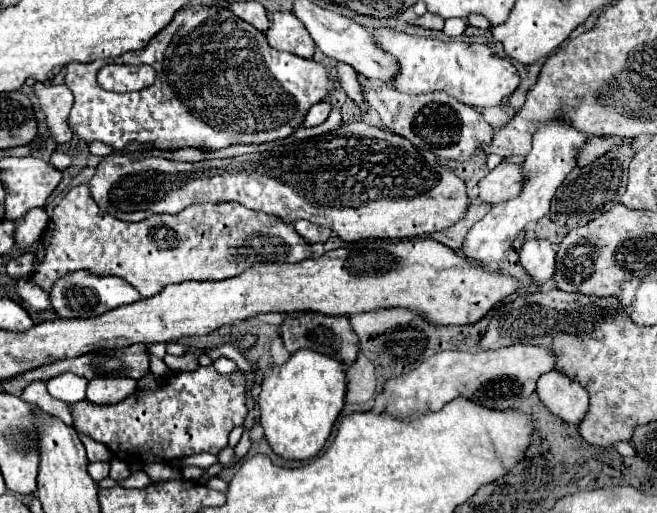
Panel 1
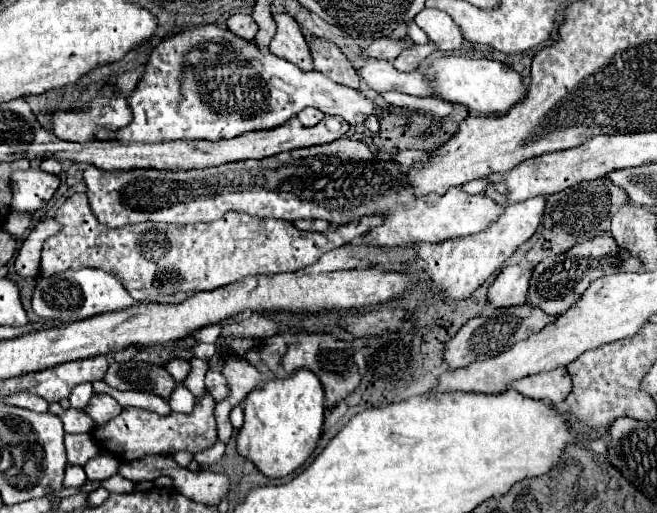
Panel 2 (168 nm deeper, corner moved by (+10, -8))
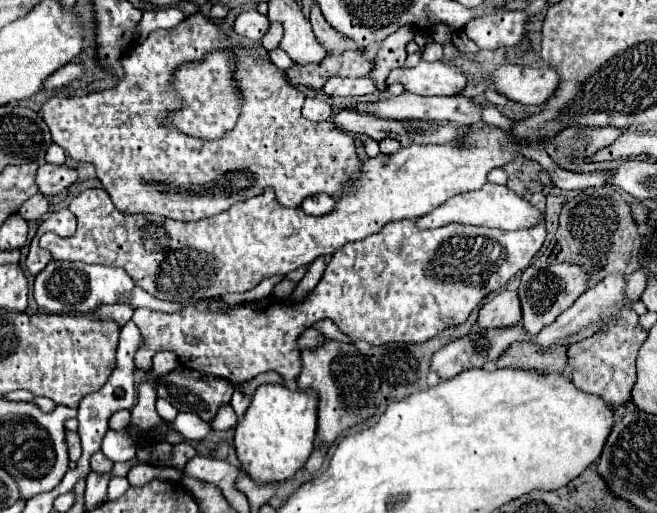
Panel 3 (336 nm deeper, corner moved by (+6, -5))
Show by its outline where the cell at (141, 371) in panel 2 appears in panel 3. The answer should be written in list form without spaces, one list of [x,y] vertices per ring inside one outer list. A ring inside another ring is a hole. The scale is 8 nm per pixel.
[[[179,366],[169,374],[163,374],[157,378],[155,382],[155,392],[159,398],[169,400],[179,412],[197,412],[203,420],[213,420],[217,414],[217,408],[221,404],[227,404],[231,400],[233,394],[233,384],[229,384],[229,380],[217,378],[217,376],[209,376],[209,374],[201,374],[197,370]]]

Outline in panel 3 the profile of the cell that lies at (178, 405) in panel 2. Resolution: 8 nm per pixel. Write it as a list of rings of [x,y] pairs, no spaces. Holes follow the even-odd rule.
[[[181,412],[173,422],[167,423],[167,428],[183,432],[187,440],[203,440],[211,432],[211,424],[195,416],[195,412]]]

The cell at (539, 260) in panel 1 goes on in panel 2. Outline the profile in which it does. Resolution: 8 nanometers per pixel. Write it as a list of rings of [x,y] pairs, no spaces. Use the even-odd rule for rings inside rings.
[[[521,265],[505,267],[489,287],[489,303],[493,307],[519,307],[527,303],[531,271]]]

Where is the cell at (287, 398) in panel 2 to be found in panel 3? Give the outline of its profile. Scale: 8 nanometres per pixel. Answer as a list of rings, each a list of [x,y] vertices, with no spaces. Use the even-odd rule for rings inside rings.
[[[263,384],[255,390],[243,420],[235,428],[235,452],[241,468],[257,480],[281,482],[305,466],[317,436],[317,392],[289,390],[285,384]]]

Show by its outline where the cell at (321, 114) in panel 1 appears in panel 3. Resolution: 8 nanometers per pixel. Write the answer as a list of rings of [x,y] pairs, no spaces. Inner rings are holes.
[[[307,98],[305,106],[303,106],[303,118],[311,120],[311,122],[323,122],[329,120],[333,114],[333,110],[329,108],[329,104],[325,104],[325,100],[321,98]]]

